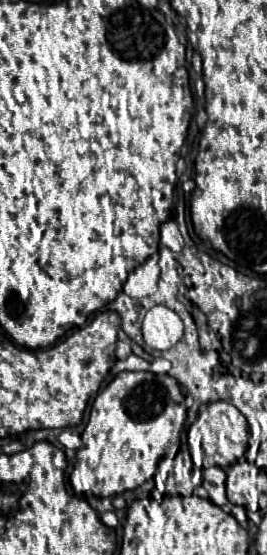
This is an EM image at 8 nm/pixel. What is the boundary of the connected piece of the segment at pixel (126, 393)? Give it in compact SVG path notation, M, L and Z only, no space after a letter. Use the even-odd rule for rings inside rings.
M119 372L91 406L89 424L81 434L82 446L70 476L74 493L87 498L113 496L141 486L144 493L151 493L156 489L156 472L166 482L167 474L174 468L185 418L187 406L175 378L153 372Z

